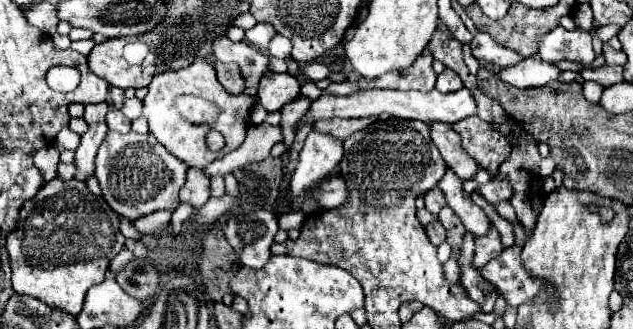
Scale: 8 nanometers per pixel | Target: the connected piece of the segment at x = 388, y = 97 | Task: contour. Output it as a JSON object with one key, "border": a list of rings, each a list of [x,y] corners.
{"border":[[[371,89],[371,91],[355,91],[351,95],[345,97],[335,97],[329,93],[323,93],[321,97],[317,97],[311,103],[311,109],[307,111],[307,115],[303,115],[303,121],[297,123],[299,131],[305,123],[319,121],[319,119],[333,119],[333,117],[371,117],[371,115],[381,115],[381,113],[389,113],[393,117],[399,119],[419,119],[425,123],[431,121],[445,121],[445,123],[457,123],[465,117],[477,115],[477,105],[475,99],[471,97],[469,89],[459,89],[455,93],[439,93],[437,89],[433,89],[431,93],[421,93],[421,91],[385,91],[385,89]]]}

